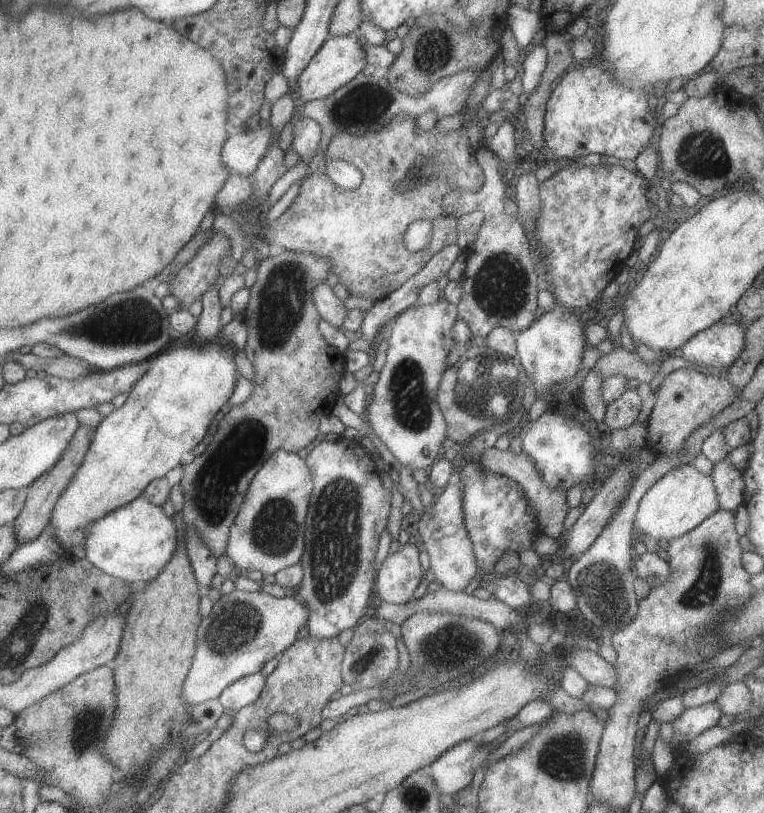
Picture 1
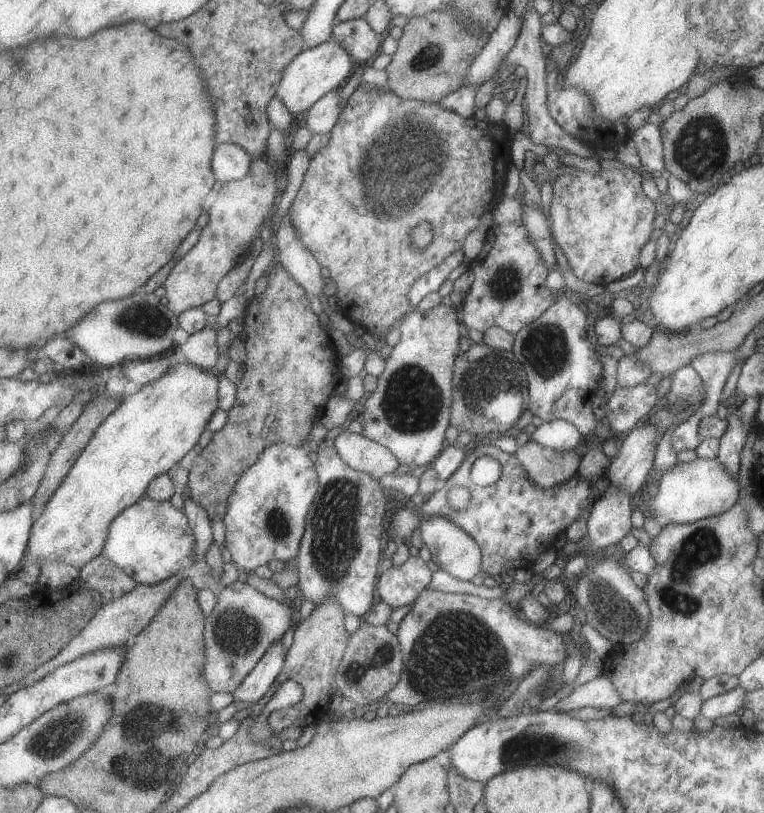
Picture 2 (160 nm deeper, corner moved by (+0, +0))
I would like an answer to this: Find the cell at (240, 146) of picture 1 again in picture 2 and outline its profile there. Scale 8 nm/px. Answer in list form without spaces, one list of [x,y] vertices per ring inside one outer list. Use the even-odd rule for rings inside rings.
[[[222,143],[216,146],[213,154],[212,167],[214,176],[220,184],[240,180],[249,173],[253,157],[243,148],[232,143]]]

